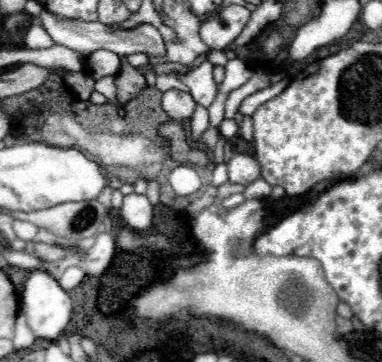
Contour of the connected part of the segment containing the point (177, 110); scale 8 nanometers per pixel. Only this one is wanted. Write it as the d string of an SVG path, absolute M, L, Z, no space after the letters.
M166 91L162 97L162 109L174 119L174 121L188 121L192 119L192 113L196 109L196 101L190 93L184 91Z

